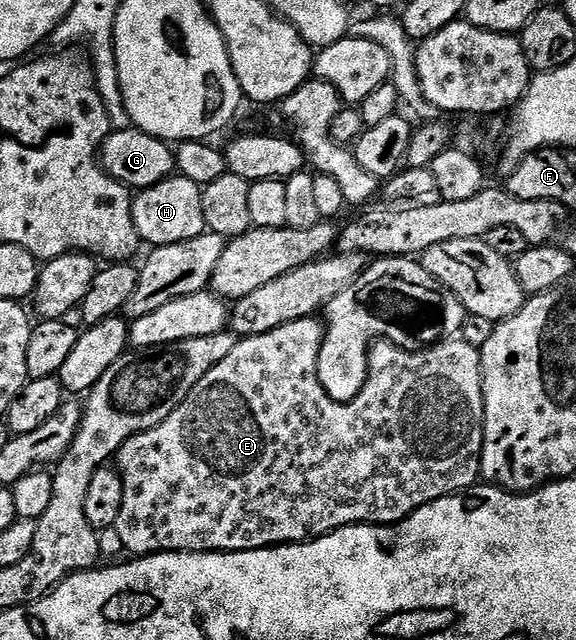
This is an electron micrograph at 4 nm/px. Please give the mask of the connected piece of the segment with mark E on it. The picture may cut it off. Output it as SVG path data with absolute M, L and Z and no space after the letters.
M302 317L293 323L285 323L265 335L236 340L233 351L229 351L229 355L225 355L225 359L221 359L221 363L217 363L217 367L213 367L213 371L209 371L209 375L205 375L205 379L201 379L201 383L197 383L197 387L193 387L193 391L185 399L185 403L181 403L181 407L177 407L177 411L173 411L173 415L169 415L169 419L165 419L165 423L161 423L144 433L133 435L133 439L129 439L119 448L117 468L119 477L123 480L123 502L121 503L121 515L117 515L117 523L114 529L117 531L117 535L121 535L121 543L128 554L240 553L250 549L274 549L277 545L297 545L317 537L324 537L327 533L336 533L338 529L344 529L347 525L397 525L413 511L417 511L442 497L454 497L455 494L472 488L480 480L479 456L483 450L483 359L476 346L474 349L469 342L463 341L464 339L448 339L431 346L429 349L412 351L397 347L391 341L376 340L367 359L367 381L363 384L363 390L352 401L335 401L325 391L325 387L319 378L319 342L323 339L323 329L320 322L319 325L317 322L318 320L315 317Z

